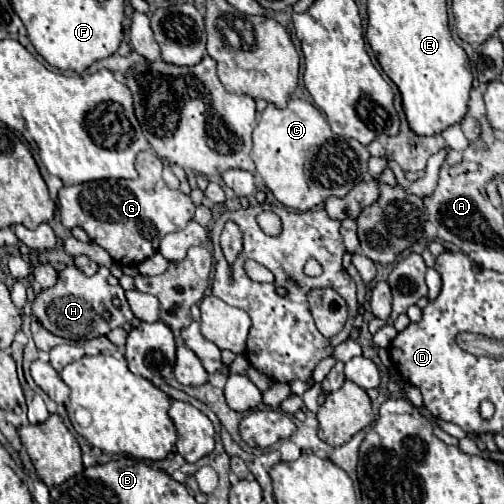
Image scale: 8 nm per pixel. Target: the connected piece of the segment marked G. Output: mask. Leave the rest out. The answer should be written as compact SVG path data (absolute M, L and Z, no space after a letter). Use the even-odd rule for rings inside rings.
M150 150L140 152L136 156L136 170L140 174L136 180L94 180L76 186L64 186L58 192L62 224L66 228L74 228L74 226L82 228L90 236L90 240L100 244L104 250L108 250L108 254L120 266L138 266L140 262L144 262L146 258L158 252L158 244L166 234L182 230L194 218L194 204L190 196L184 194L182 190L170 188L162 180L162 162L154 152Z

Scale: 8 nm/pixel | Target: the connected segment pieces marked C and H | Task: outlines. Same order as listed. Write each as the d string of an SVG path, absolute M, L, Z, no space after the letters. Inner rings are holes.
M296 96L288 100L286 108L276 108L274 104L268 104L258 118L258 126L254 128L252 140L254 146L250 158L254 160L256 172L260 174L264 186L274 194L278 202L294 210L310 210L322 204L328 196L346 196L356 184L364 180L364 174L368 172L368 158L370 158L368 148L354 138L346 140L336 136L330 130L326 116L314 104L300 100Z
M66 266L58 274L58 284L50 290L42 290L36 300L34 300L34 314L42 322L46 330L50 330L56 336L68 338L68 340L86 340L86 338L96 338L104 336L112 328L132 328L132 310L130 304L124 296L124 290L120 286L110 286L106 278L110 276L108 268L100 268L94 276L84 276L78 268ZM118 296L122 300L122 308L112 306L112 298ZM110 312L110 320L106 320L102 314Z

